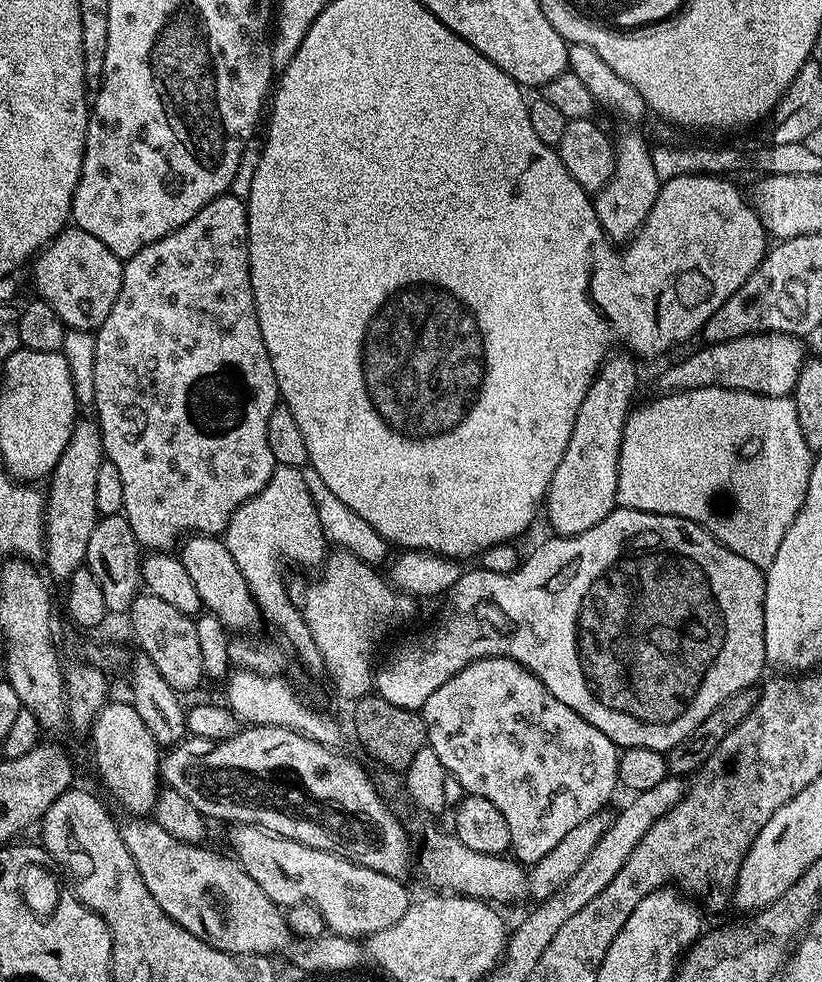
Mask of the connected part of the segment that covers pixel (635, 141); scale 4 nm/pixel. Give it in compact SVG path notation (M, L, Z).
M624 132L614 140L616 161L612 177L606 182L602 191L595 193L594 203L596 217L613 245L620 246L633 239L644 227L646 218L660 193L661 180L655 173L651 162L649 142L643 140L636 132Z

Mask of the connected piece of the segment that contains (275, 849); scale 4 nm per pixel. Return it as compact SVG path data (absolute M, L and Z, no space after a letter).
M232 824L229 827L228 844L231 855L262 886L262 890L273 902L281 906L311 904L324 917L324 927L333 936L344 936L347 940L360 940L372 936L376 932L386 930L386 926L394 926L402 914L406 914L410 903L410 895L403 888L401 881L395 876L378 874L374 870L364 868L336 856L326 850L314 850L314 846L302 846L302 842L291 840L285 836L277 836L256 824Z

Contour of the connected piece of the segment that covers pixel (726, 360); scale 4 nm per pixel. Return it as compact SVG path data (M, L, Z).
M760 333L734 338L730 342L705 343L704 348L672 364L660 376L661 393L689 392L695 388L733 388L757 392L759 396L787 396L798 382L798 370L806 359L805 341L799 336Z

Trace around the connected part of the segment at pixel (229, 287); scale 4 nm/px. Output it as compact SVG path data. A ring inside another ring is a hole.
M231 194L214 198L202 206L202 210L194 214L190 222L150 242L138 250L138 254L125 260L122 290L118 290L118 298L114 298L110 314L106 314L106 322L102 322L94 335L94 419L104 438L107 463L118 466L118 474L122 474L122 515L130 522L136 543L144 550L168 552L177 547L178 541L185 534L223 533L238 506L245 504L250 497L257 496L268 485L272 472L278 467L274 454L270 454L270 442L266 442L266 425L269 424L270 414L274 414L276 405L281 403L281 398L278 378L274 378L274 366L270 366L266 342L262 342L262 326L258 326L254 290L250 286L247 203Z

